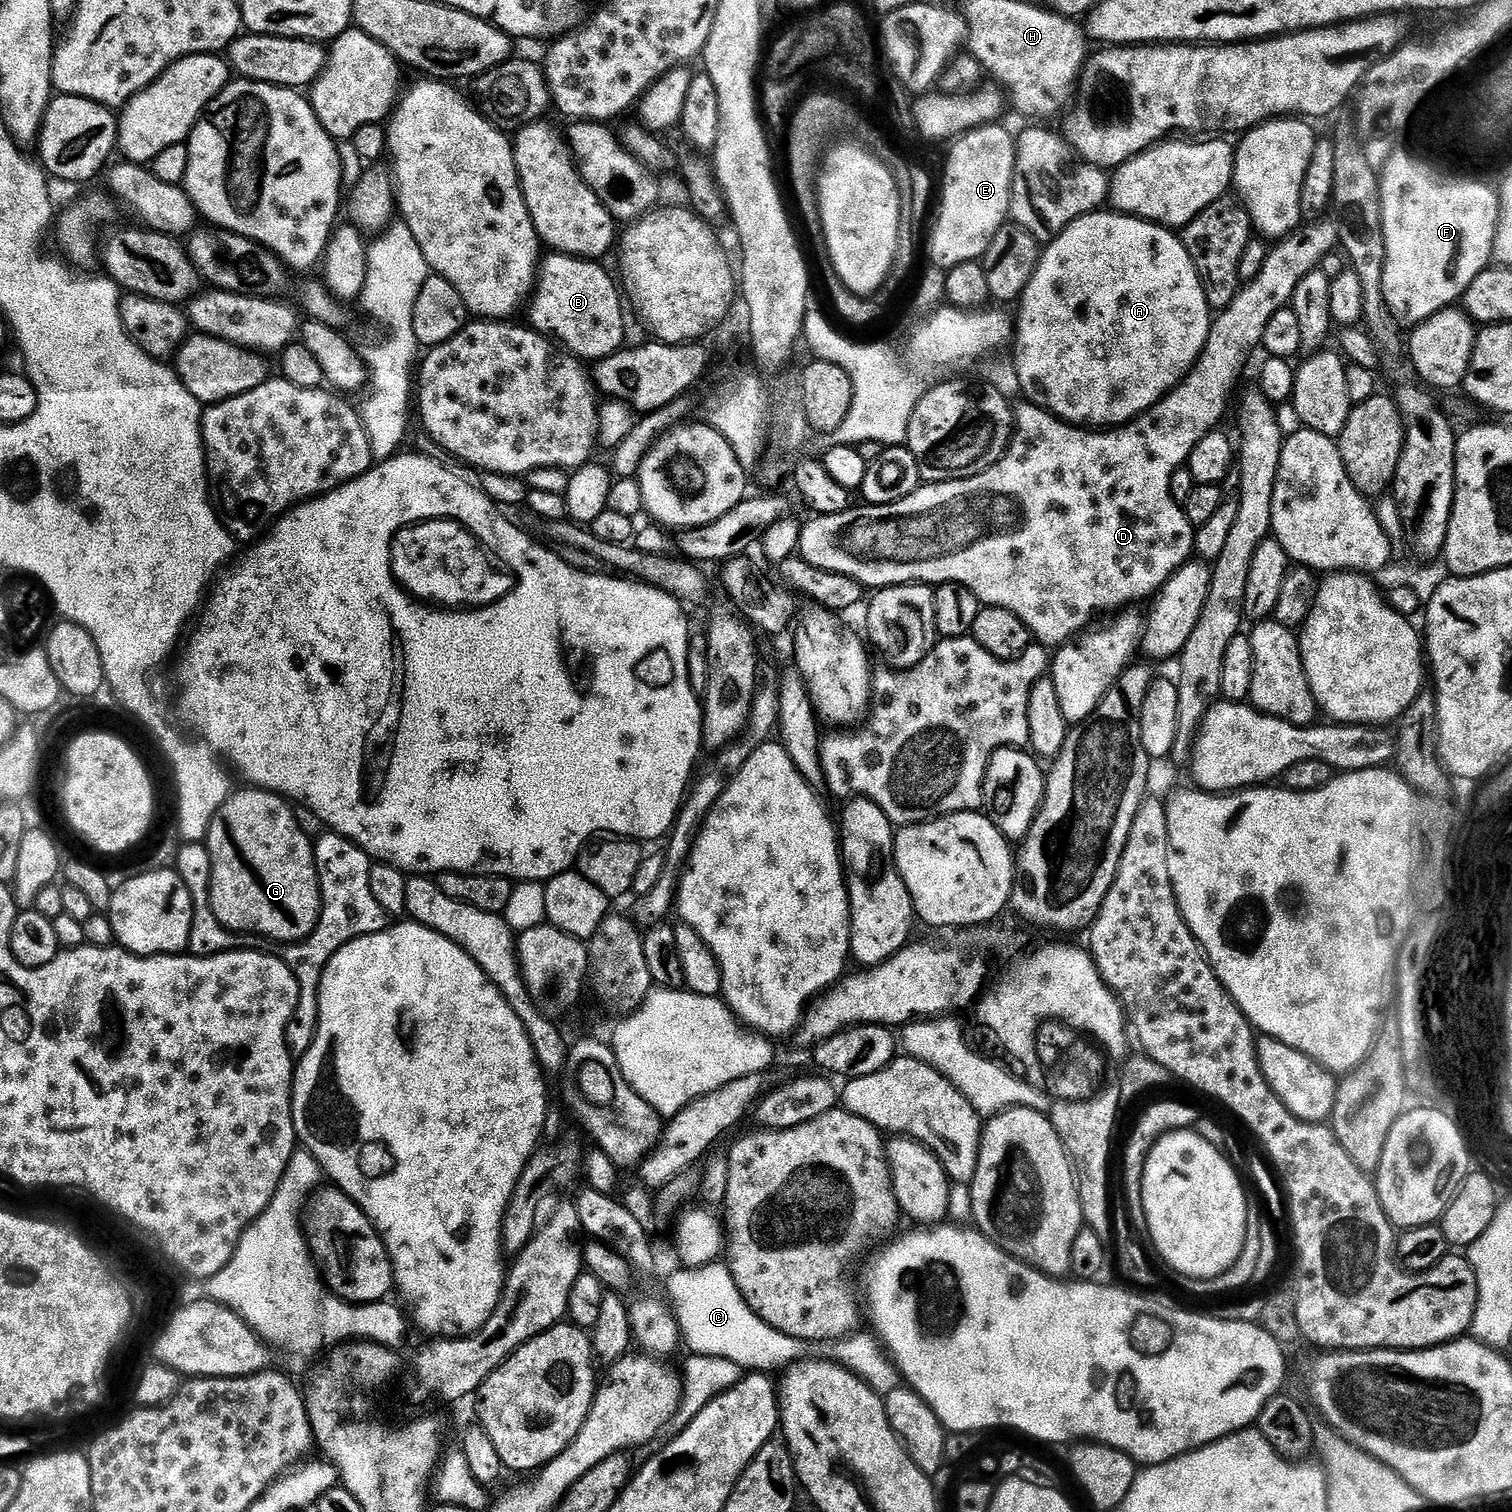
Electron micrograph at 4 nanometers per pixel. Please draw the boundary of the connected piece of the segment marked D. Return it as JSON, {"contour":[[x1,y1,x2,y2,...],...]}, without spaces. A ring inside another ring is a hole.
{"contour":[[1314,222,1309,226,1300,226,1295,232,1288,233,1277,244,1280,245,1269,251,1258,278,1254,278,1250,283,1241,287,1232,300,1232,305,1223,309,1213,319,1212,329,1208,331,1206,338,1206,346,1200,351,1200,357,1196,359,1187,376,1168,395,1161,398,1153,408,1149,408,1135,420,1130,420,1127,424,1109,427,1107,430,1089,430,1087,427,1069,424,1067,420,1053,416,1047,408,1040,408,1031,402,1023,402,1024,404,1020,404,1016,408,1016,433,1012,436,1012,445,1009,446,1008,453,997,464,990,465,988,469,985,467,964,480,946,480,943,484,925,483,915,492,892,504,869,504,861,506,862,508,851,506,842,513,813,515,813,520,809,524,805,523,800,529,798,555,806,562,810,562,810,566,818,566,827,572,846,574,868,590,891,588,893,584,926,584,929,586,961,584,980,599,981,605,1010,610,1010,614,1017,616,1032,631,1033,637,1044,646,1053,646,1052,644,1063,646,1073,638,1079,637,1085,631,1086,627,1084,626,1090,623,1092,616,1098,615,1099,612,1110,610,1116,614,1124,610,1119,610,1119,608,1124,608,1127,604,1134,603,1135,600,1144,600,1147,596,1155,597,1164,587,1164,583,1193,559,1196,546,1196,533,1192,523,1186,518,1182,505,1170,494,1170,478,1176,473,1177,468,1187,465,1190,450,1194,450,1194,446,1198,446,1198,442,1202,442,1202,438,1206,438,1206,434,1215,432,1221,427,1220,419,1223,418,1224,411,1228,408,1228,399,1231,398,1232,391,1235,390,1236,383,1240,380,1240,371,1243,370,1248,355,1255,348,1261,347,1266,334,1266,322,1270,322,1270,318,1274,318,1274,314,1278,314,1278,310,1291,305,1292,295,1298,282,1302,282,1302,278,1306,278,1306,274,1319,269,1320,263,1324,261,1324,255,1337,251,1336,226,1332,222]]}

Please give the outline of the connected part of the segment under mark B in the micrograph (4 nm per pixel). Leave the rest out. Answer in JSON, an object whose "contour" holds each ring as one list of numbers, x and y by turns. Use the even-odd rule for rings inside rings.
{"contour":[[552,254,539,265,538,279,534,284,534,295,531,297,532,321,535,331,565,344,567,351,581,361,599,362,612,356,625,347,624,344,624,308,620,305,622,292,617,281,603,268,603,263,586,260,578,256]]}

